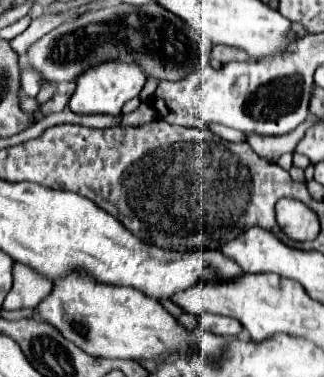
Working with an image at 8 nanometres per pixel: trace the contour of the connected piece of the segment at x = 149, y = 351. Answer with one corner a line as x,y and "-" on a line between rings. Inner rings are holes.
71,271
67,277
59,277
53,281
53,291
37,305
37,313
41,321
47,321
53,325
65,339
73,341
79,349
87,351
93,357
109,357
109,359
147,359
157,357
165,351
173,353
205,353
211,361
215,357
221,357
223,347
227,341
223,337
217,337
213,333
207,333
203,329
187,331
183,329
173,315
169,315
163,305
157,299
149,299
145,293
133,289
133,287
117,287
117,285
105,285
97,283
89,273
85,271

